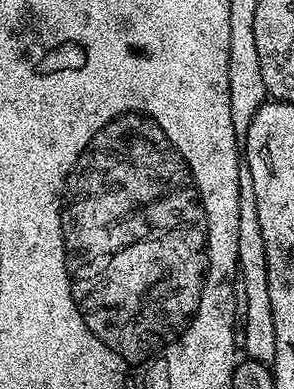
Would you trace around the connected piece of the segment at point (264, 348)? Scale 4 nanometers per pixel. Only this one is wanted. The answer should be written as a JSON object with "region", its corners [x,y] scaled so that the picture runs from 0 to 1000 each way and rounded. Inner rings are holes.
{"region":[[[833,424],[816,434],[816,589],[810,591],[810,702],[816,710],[816,758],[837,766],[837,823],[820,823],[816,830],[816,892],[830,905],[833,920],[867,923],[888,933],[908,938],[929,936],[932,920],[939,918],[939,835],[925,825],[925,774],[912,774],[912,681],[905,679],[905,643],[898,640],[898,599],[884,599],[884,558],[871,558],[871,494],[864,478],[857,478],[857,445]]]}

